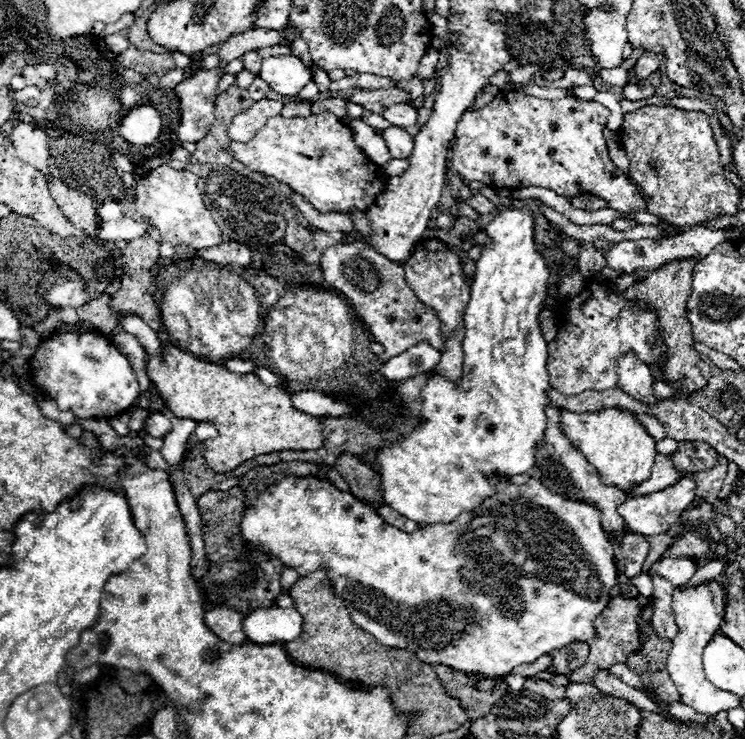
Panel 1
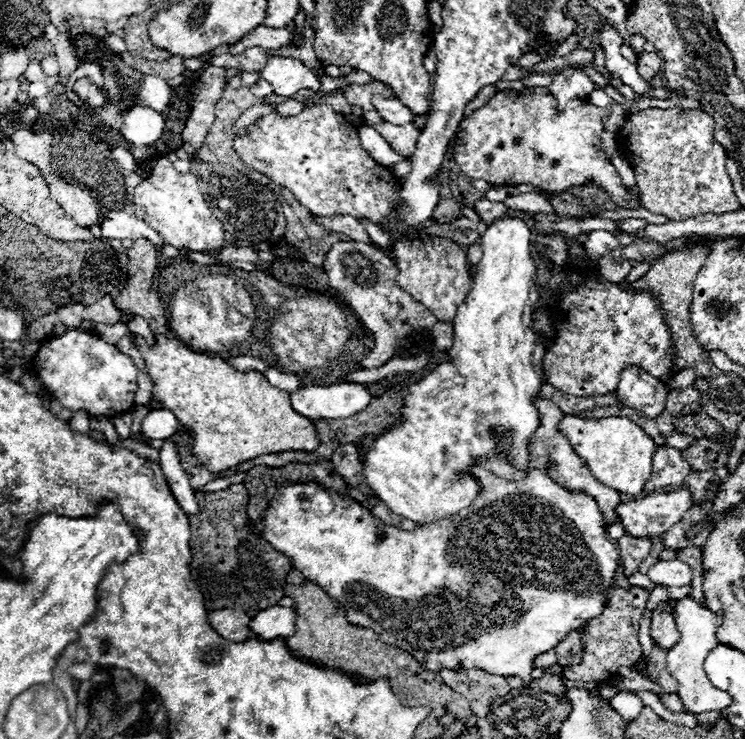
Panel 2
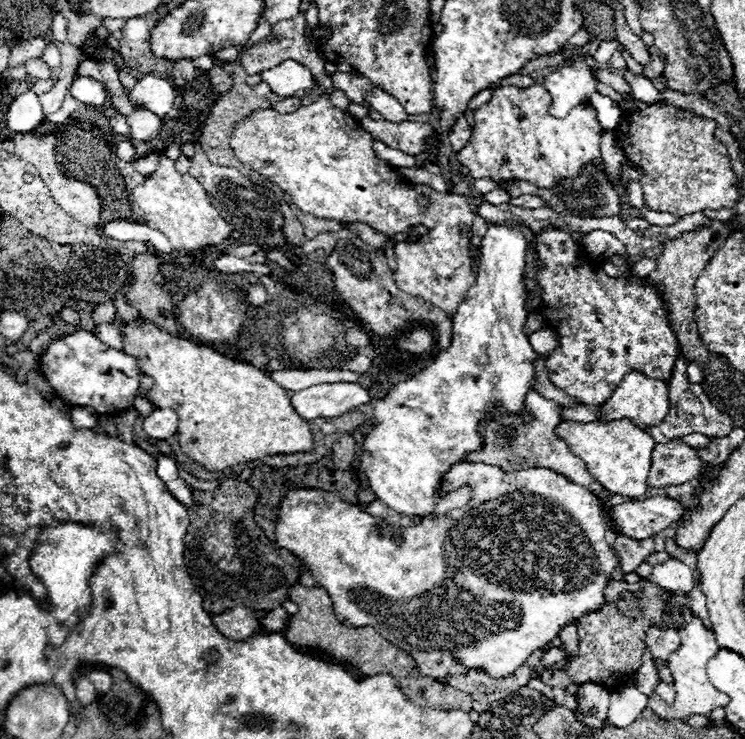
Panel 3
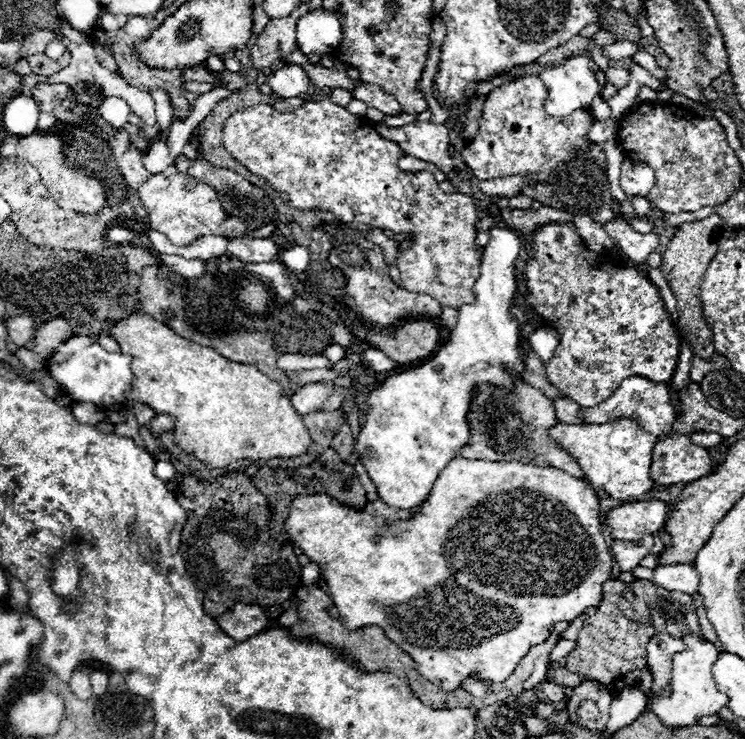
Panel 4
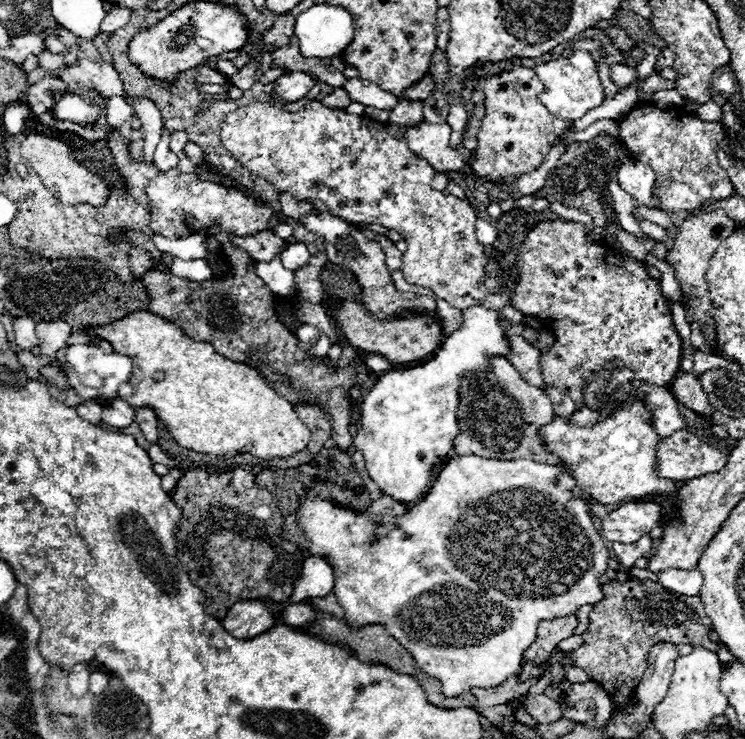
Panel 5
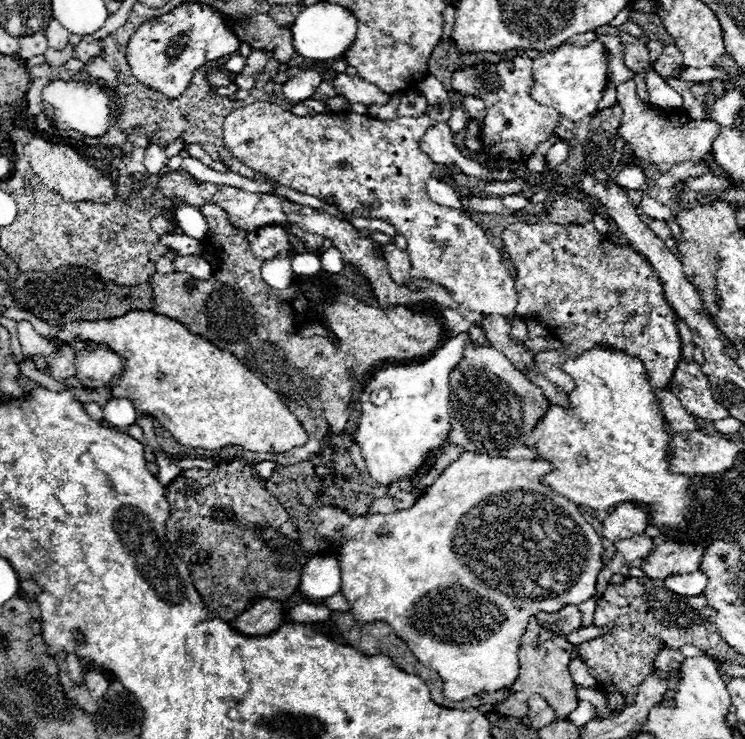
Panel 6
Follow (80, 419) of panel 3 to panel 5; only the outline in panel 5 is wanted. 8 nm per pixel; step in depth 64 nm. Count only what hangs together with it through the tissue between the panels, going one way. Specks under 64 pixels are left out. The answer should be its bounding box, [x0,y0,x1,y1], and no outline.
[76,402,102,424]

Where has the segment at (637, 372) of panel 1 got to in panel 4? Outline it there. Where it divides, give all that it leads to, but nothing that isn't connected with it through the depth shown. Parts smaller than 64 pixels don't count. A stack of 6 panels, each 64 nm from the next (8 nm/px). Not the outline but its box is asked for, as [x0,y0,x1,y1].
[584,376,674,436]

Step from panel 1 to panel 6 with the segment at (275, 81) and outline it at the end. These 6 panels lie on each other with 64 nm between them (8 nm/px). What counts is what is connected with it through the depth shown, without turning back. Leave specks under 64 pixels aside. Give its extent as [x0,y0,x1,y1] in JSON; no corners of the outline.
[282,68,322,104]

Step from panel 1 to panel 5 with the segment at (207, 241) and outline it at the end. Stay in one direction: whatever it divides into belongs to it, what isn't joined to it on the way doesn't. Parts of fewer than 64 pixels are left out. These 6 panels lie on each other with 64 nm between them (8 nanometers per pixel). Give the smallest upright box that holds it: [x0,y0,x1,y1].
[144,168,280,238]

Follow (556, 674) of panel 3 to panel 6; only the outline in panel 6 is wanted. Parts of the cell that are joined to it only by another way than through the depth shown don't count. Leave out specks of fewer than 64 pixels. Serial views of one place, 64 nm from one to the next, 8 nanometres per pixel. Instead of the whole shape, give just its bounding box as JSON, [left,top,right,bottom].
[570,660,598,686]

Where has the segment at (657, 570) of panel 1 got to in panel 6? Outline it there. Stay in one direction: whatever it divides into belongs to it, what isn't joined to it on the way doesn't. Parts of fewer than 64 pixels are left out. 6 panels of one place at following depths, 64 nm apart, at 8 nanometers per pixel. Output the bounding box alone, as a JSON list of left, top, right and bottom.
[664,570,708,596]

